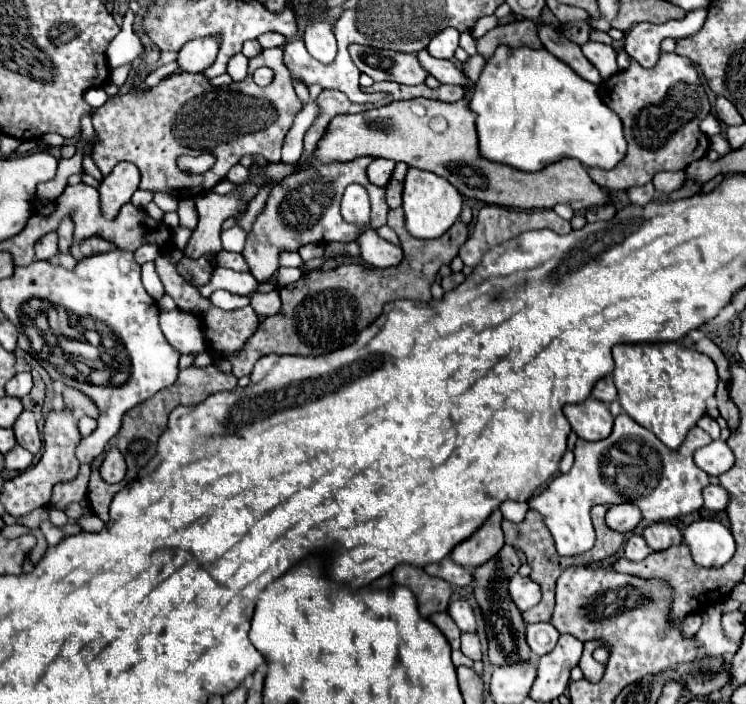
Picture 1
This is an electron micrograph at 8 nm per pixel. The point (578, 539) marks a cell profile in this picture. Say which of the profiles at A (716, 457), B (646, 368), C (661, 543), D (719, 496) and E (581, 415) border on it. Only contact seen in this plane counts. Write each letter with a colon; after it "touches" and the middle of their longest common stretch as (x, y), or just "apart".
A: touches (695, 461)
B: touches (655, 434)
C: touches (659, 521)
D: touches (701, 494)
E: touches (602, 438)

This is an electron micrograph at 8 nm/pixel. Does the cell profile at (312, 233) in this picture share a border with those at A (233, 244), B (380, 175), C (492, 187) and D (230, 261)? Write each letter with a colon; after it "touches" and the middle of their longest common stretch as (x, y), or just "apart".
A: touches (245, 241)
B: touches (369, 179)
C: touches (344, 161)
D: touches (246, 262)

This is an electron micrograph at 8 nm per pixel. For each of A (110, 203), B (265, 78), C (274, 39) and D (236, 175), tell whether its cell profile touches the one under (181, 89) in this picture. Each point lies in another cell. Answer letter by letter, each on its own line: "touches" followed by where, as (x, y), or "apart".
A: touches (132, 164)
B: touches (258, 68)
C: touches (273, 47)
D: touches (230, 168)

